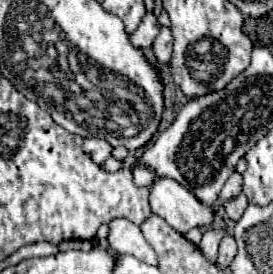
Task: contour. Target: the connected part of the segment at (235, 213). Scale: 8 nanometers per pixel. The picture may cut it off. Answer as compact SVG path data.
M238 194L236 198L232 198L232 200L228 200L228 202L224 202L224 210L226 210L226 214L228 214L228 218L230 220L240 220L240 216L244 214L244 210L246 210L246 206L248 206L248 198L244 196L244 194Z

